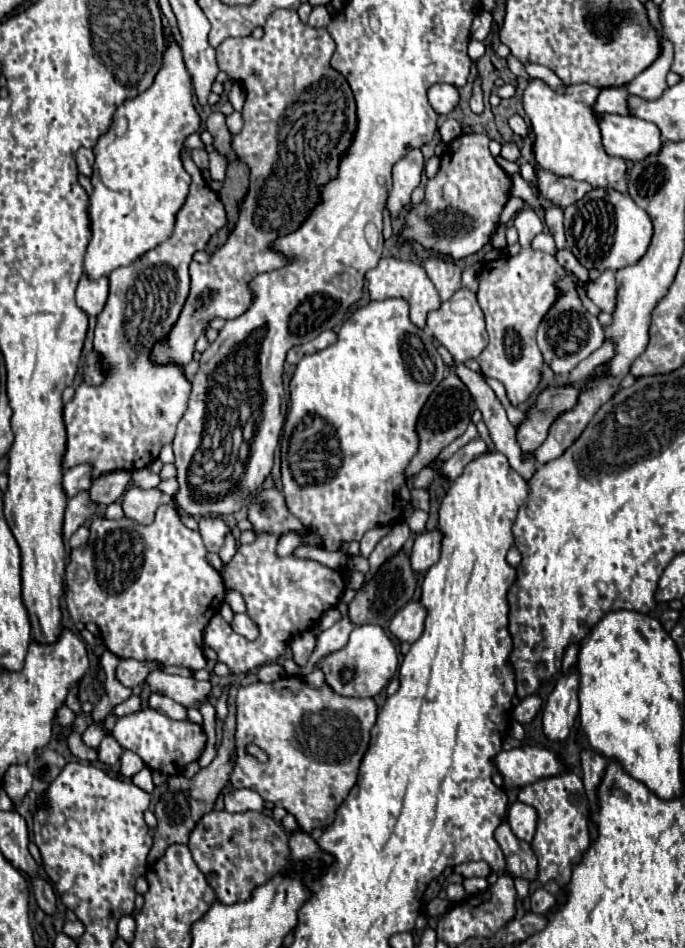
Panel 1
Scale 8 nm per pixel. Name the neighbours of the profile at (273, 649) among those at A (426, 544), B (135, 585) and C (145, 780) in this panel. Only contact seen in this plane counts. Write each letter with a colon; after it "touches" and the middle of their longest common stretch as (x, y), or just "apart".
A: apart
B: touches (205, 627)
C: apart

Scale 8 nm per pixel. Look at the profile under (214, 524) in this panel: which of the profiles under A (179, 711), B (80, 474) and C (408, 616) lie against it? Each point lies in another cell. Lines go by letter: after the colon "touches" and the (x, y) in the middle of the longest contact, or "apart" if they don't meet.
A: apart
B: apart
C: apart

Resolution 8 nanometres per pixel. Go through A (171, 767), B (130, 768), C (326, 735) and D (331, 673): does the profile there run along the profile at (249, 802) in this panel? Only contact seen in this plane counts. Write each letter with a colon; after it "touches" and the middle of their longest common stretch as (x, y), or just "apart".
A: apart
B: apart
C: touches (252, 789)
D: apart

